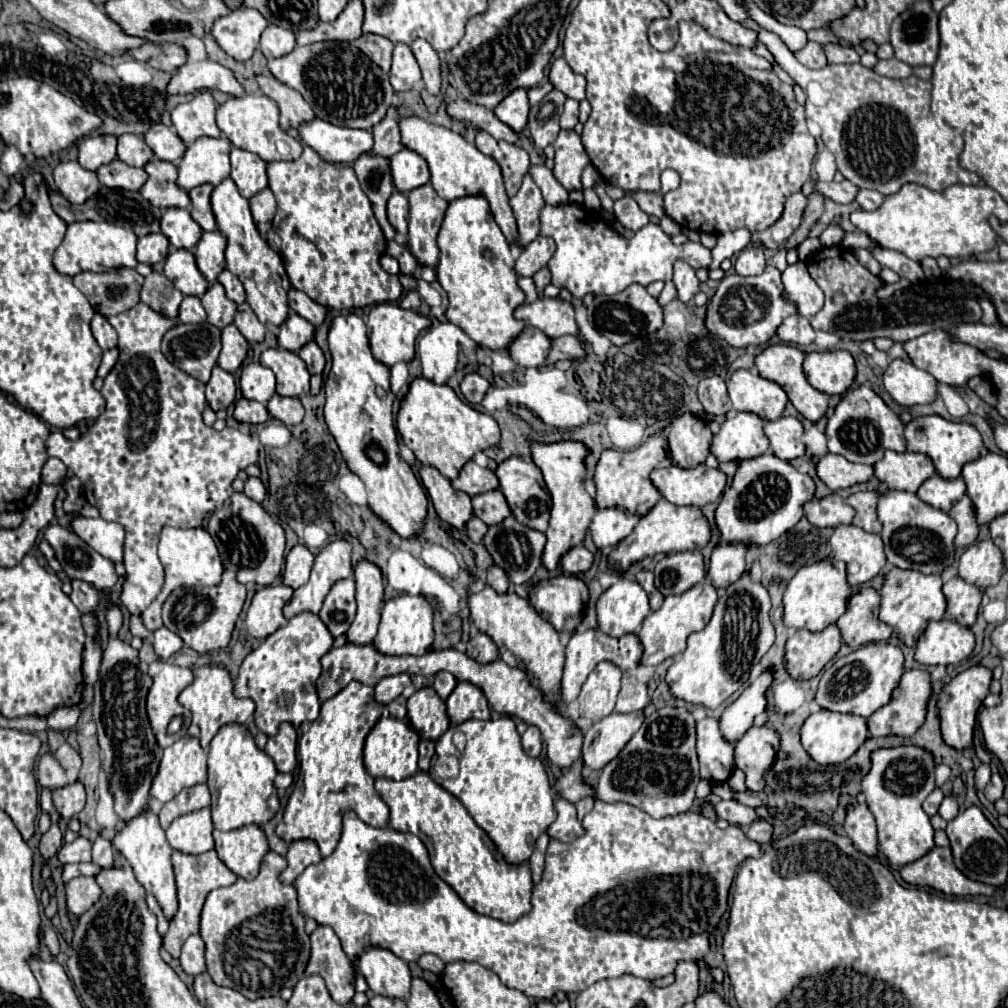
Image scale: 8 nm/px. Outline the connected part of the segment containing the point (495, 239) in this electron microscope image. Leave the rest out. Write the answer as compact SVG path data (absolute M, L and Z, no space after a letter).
M466 195L448 201L438 233L438 247L440 261L436 265L436 279L448 293L446 319L458 325L480 347L506 349L524 329L524 323L514 319L514 309L524 303L524 291L518 287L510 245L492 219L484 195Z

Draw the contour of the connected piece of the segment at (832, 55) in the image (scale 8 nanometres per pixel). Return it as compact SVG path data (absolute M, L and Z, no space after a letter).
M834 43L824 45L824 53L828 57L828 63L858 63L860 55L856 55L854 49L846 49Z

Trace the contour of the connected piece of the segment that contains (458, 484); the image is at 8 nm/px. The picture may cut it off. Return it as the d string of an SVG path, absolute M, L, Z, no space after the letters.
M468 461L462 467L460 475L452 481L452 487L468 493L472 497L472 495L478 495L478 493L498 489L498 477L490 469L478 467L474 461Z

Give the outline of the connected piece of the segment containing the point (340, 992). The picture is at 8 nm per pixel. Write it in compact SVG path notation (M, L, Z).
M318 925L310 935L312 955L306 975L320 975L336 1003L346 1005L354 997L354 963L342 949L342 943L332 927Z

